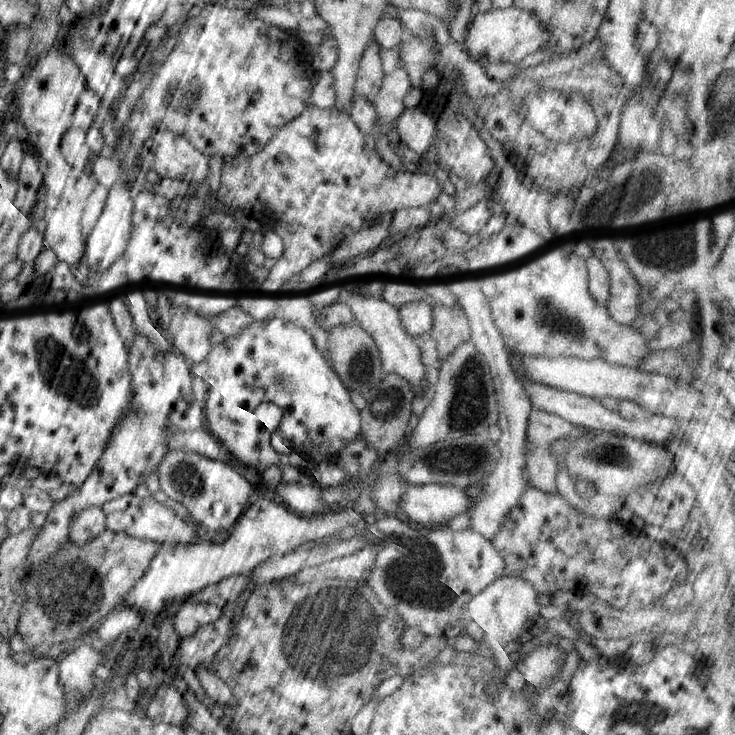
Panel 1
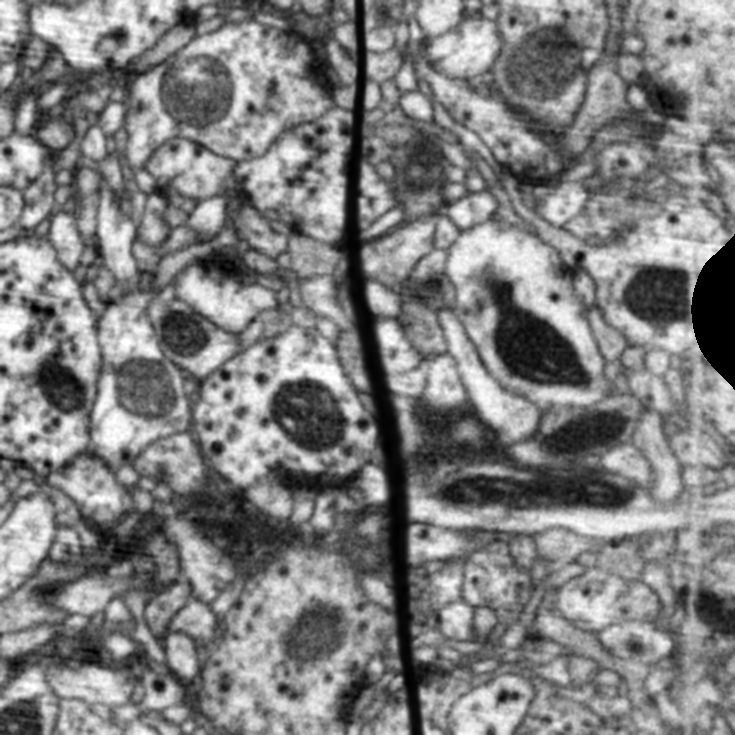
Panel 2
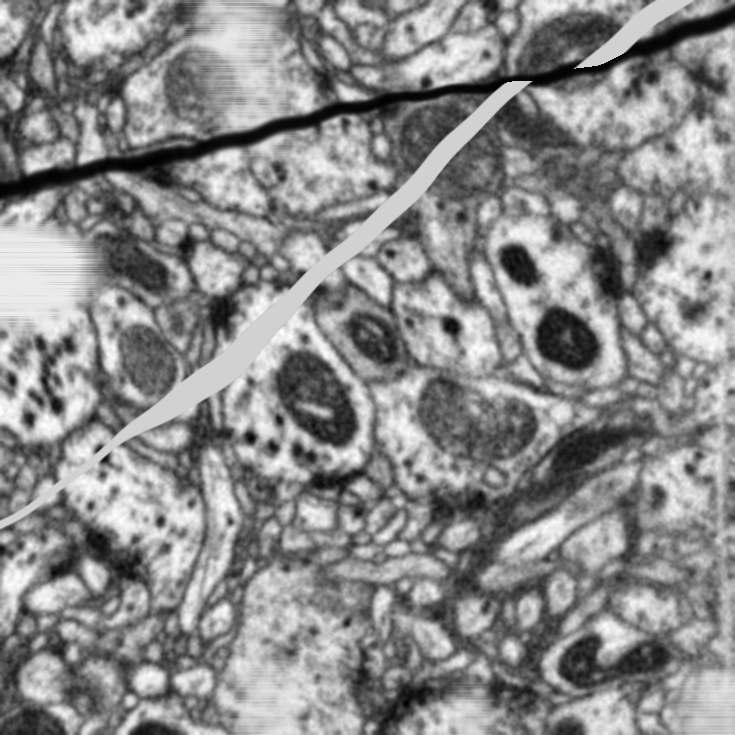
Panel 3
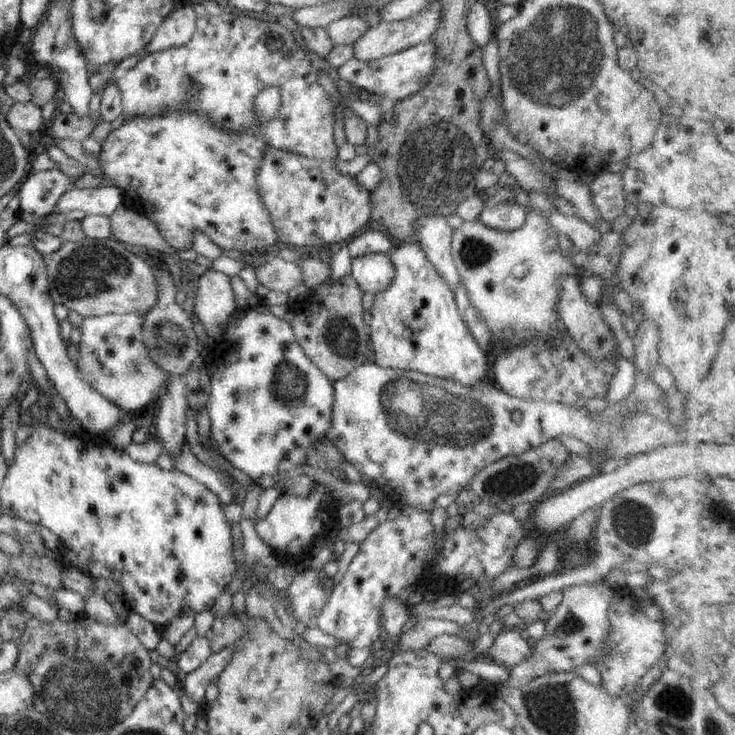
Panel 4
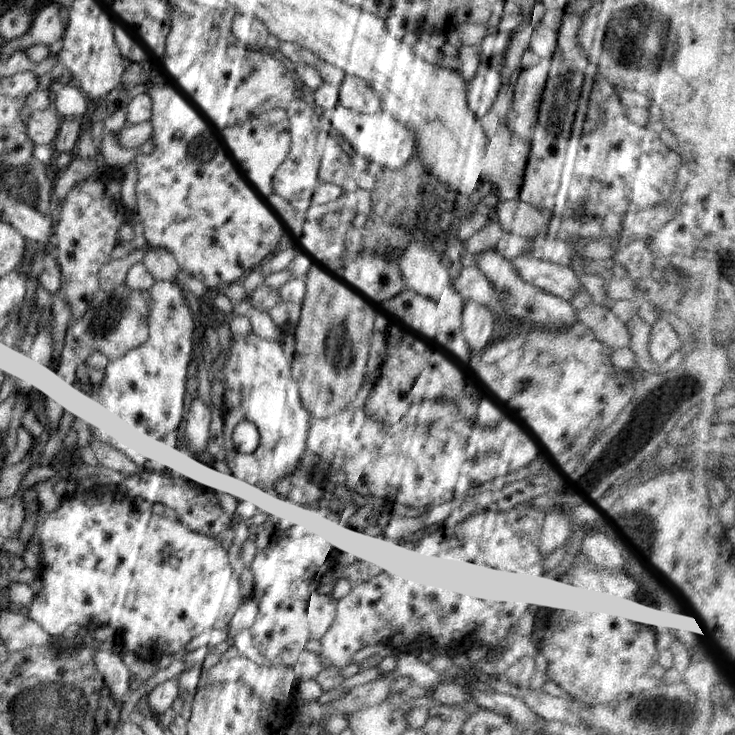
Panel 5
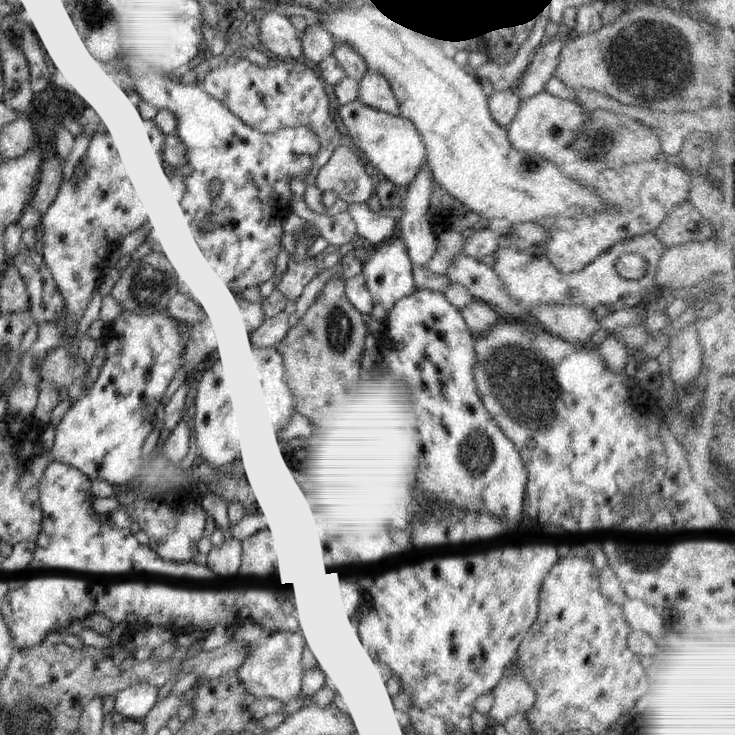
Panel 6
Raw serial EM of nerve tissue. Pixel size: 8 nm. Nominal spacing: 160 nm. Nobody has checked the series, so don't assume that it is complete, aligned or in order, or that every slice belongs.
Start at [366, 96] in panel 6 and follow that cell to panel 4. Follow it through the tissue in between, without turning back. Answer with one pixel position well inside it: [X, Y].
[382, 39]

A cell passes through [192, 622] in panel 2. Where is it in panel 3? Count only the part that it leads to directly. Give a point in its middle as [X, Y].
[217, 621]

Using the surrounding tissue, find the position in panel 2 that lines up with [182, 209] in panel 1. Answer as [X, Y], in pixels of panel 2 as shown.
[189, 202]

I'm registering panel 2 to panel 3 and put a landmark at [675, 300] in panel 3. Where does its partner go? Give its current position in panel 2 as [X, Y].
[639, 286]

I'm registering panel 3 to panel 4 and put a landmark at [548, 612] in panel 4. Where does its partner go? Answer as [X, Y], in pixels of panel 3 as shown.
[573, 623]

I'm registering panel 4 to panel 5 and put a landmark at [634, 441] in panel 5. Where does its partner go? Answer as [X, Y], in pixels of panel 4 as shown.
[629, 429]

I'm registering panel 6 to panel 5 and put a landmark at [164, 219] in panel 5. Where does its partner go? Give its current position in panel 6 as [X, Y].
[141, 256]

